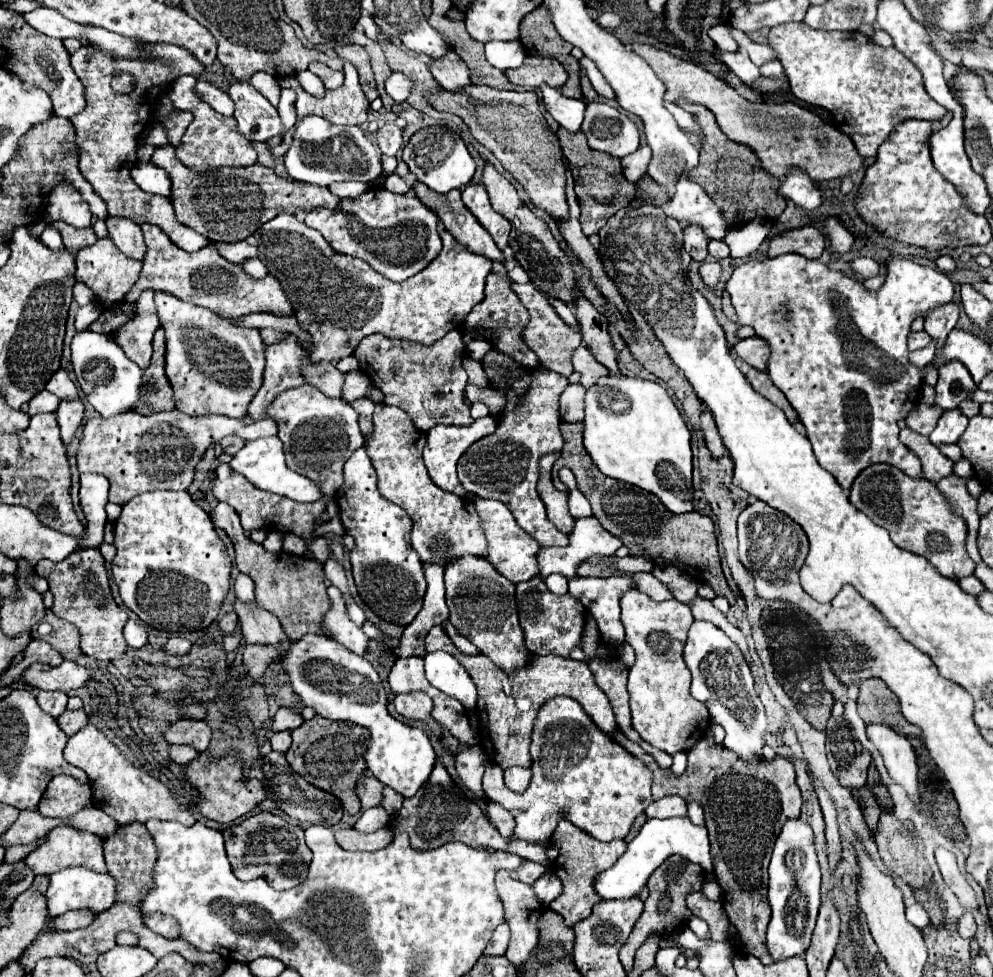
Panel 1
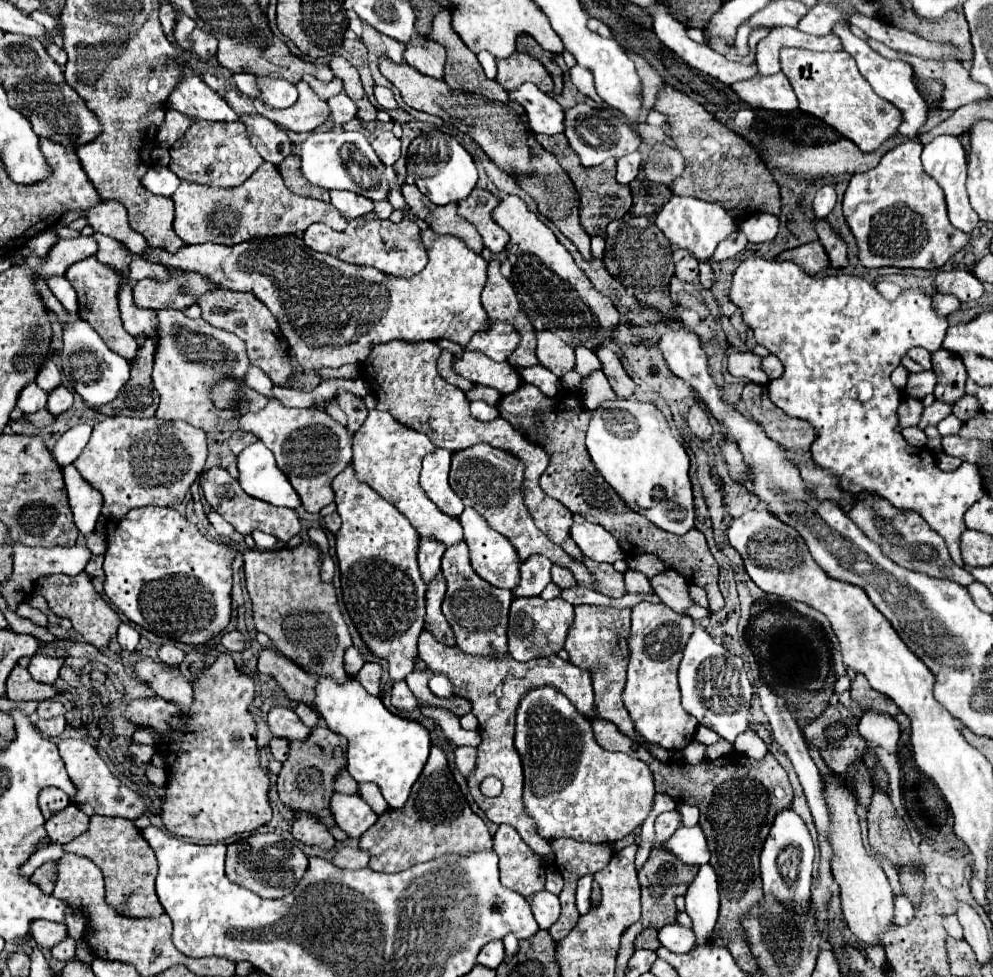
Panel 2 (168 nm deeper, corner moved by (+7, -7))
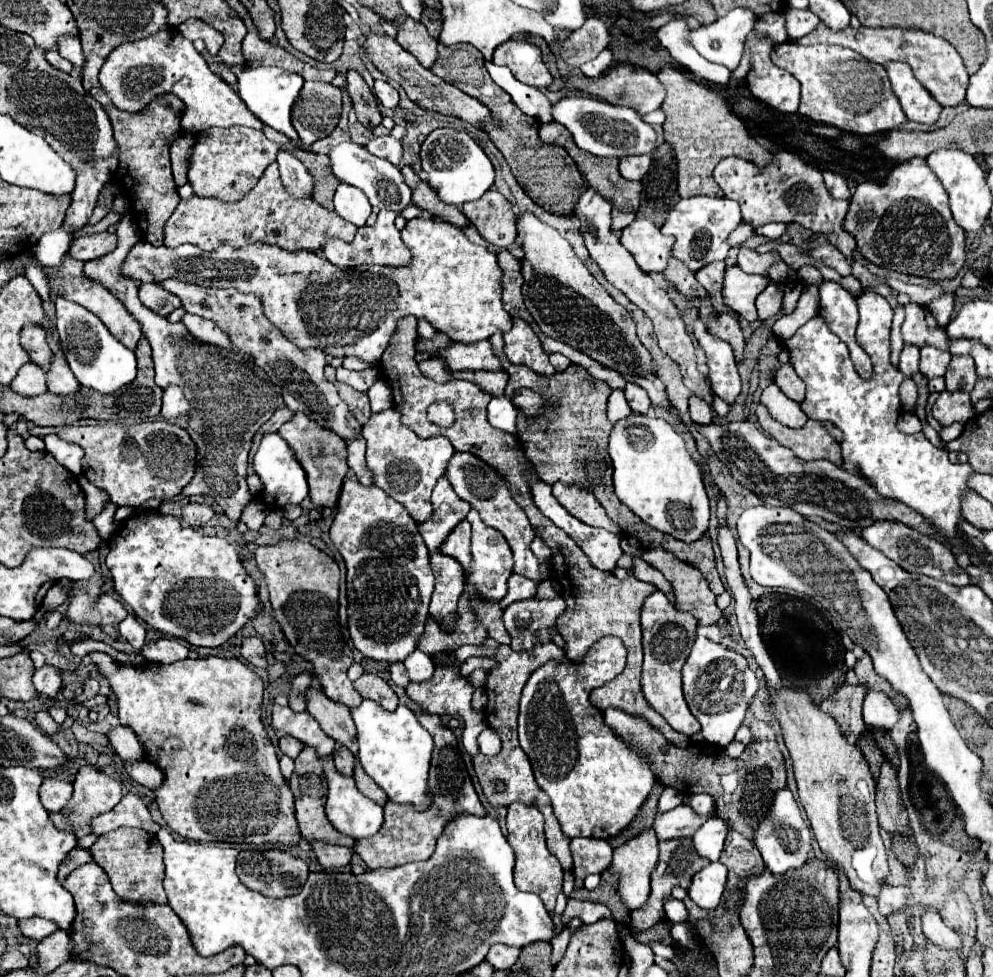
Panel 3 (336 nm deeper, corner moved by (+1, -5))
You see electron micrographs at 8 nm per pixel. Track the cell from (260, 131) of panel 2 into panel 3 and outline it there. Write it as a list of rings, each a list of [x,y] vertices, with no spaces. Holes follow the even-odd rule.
[[[279,151],[277,163],[279,163],[283,187],[293,199],[307,199],[313,195],[313,177],[297,157],[293,157],[291,153]]]

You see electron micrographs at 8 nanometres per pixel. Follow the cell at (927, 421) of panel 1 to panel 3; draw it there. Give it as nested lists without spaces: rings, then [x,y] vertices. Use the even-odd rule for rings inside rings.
[[[943,391],[943,393],[939,393],[939,399],[933,405],[931,415],[941,425],[947,427],[947,425],[953,425],[953,423],[967,423],[971,417],[975,417],[975,411],[973,411],[969,393]]]

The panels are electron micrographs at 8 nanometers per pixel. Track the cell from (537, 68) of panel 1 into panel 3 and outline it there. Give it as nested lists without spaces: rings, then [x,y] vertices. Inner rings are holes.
[[[505,41],[493,53],[495,65],[505,65],[511,69],[515,79],[531,87],[549,87],[553,77],[541,61],[539,47],[527,41]]]

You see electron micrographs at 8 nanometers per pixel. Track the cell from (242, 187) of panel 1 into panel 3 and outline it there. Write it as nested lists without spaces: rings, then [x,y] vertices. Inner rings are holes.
[[[271,163],[265,169],[259,183],[255,185],[255,189],[251,189],[251,195],[247,195],[239,203],[225,203],[225,201],[203,199],[203,197],[181,201],[175,213],[165,223],[165,245],[177,247],[183,243],[191,243],[203,251],[215,251],[223,243],[239,249],[249,243],[261,241],[267,245],[277,245],[285,251],[305,249],[317,253],[323,249],[329,237],[351,243],[355,233],[357,233],[355,225],[341,219],[335,211],[323,209],[313,199],[295,201],[287,197],[287,191],[283,189],[283,183],[279,179],[279,169],[275,163]]]

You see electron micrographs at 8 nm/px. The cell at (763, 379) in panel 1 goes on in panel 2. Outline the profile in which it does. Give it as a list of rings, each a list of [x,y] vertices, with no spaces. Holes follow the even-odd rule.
[[[747,383],[741,399],[751,417],[765,427],[767,435],[773,441],[781,443],[783,447],[787,447],[787,451],[793,453],[809,451],[813,443],[813,427],[801,419],[785,415],[777,405],[773,405],[763,385]]]

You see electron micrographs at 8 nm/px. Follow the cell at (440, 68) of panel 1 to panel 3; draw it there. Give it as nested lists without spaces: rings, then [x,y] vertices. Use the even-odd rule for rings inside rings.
[[[407,17],[399,29],[397,29],[397,37],[395,41],[407,49],[413,57],[417,57],[417,61],[425,67],[431,69],[435,57],[437,57],[437,41],[433,37],[429,37],[427,29],[423,23],[413,21],[411,17]]]

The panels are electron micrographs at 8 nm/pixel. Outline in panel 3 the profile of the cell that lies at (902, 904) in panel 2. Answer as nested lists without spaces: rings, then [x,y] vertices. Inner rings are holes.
[[[883,885],[879,895],[879,913],[889,915],[893,911],[899,911],[907,905],[911,905],[911,891],[909,887],[895,887],[895,885]]]

